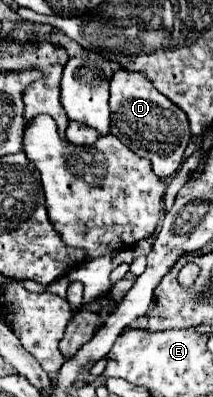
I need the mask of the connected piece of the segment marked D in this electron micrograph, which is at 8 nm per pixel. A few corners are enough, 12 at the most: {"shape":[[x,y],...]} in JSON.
{"shape":[[139,72],[111,78],[111,134],[153,162],[181,164],[187,114]]}

